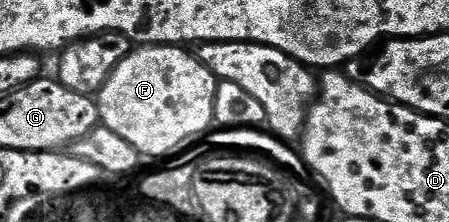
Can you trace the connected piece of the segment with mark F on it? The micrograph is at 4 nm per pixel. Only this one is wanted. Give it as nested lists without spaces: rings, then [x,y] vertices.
[[[149,45],[132,48],[130,55],[109,75],[105,87],[97,95],[99,119],[116,135],[121,135],[125,143],[133,143],[144,158],[167,157],[178,145],[199,137],[207,128],[212,128],[213,99],[217,78],[199,61],[194,52],[178,45]]]

